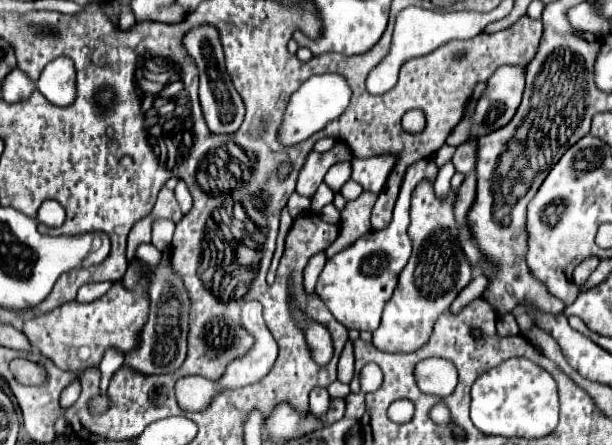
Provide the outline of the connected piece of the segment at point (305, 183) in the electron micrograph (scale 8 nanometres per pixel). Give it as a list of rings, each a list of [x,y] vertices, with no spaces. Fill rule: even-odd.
[[[335,142],[335,146],[327,152],[315,152],[311,150],[305,158],[305,164],[299,172],[297,178],[297,194],[311,198],[317,190],[317,186],[323,182],[323,176],[327,174],[327,170],[335,164],[341,162],[345,158],[351,158],[351,150],[345,142]]]

